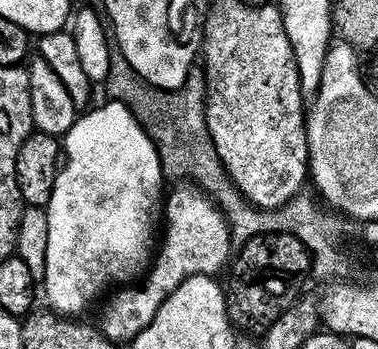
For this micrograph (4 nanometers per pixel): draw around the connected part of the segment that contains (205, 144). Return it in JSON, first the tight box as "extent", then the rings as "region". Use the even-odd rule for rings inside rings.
{"extent":[104,51,244,227],"region":[[[114,51],[110,54],[110,66],[108,67],[107,77],[104,82],[104,88],[110,92],[109,96],[122,105],[130,108],[130,113],[140,122],[142,130],[148,134],[154,141],[154,146],[158,149],[158,158],[162,161],[162,172],[167,178],[178,177],[174,179],[186,179],[191,173],[195,177],[193,180],[201,187],[202,191],[208,194],[225,212],[228,214],[228,221],[231,226],[237,227],[242,221],[242,205],[244,198],[233,185],[222,168],[222,161],[218,158],[216,147],[212,143],[212,135],[208,131],[206,122],[206,83],[205,80],[198,79],[187,80],[181,89],[161,89],[152,83],[148,83],[124,59],[124,55]]]}

